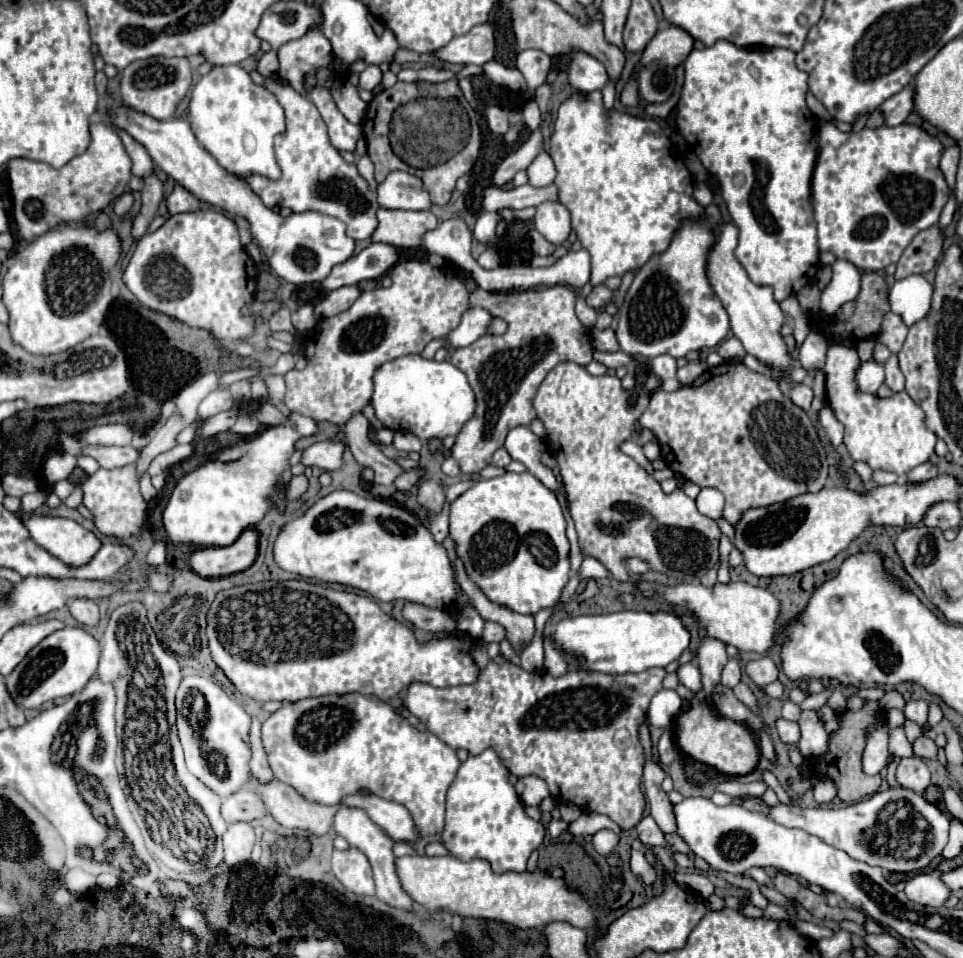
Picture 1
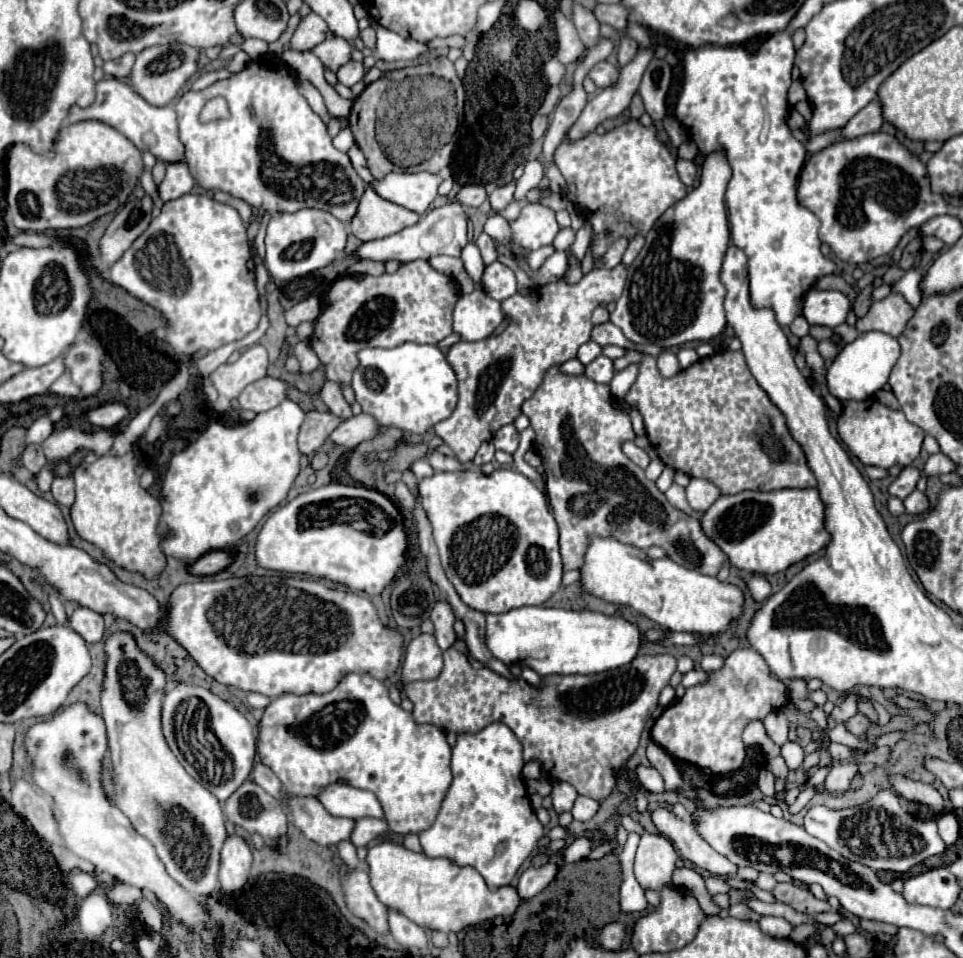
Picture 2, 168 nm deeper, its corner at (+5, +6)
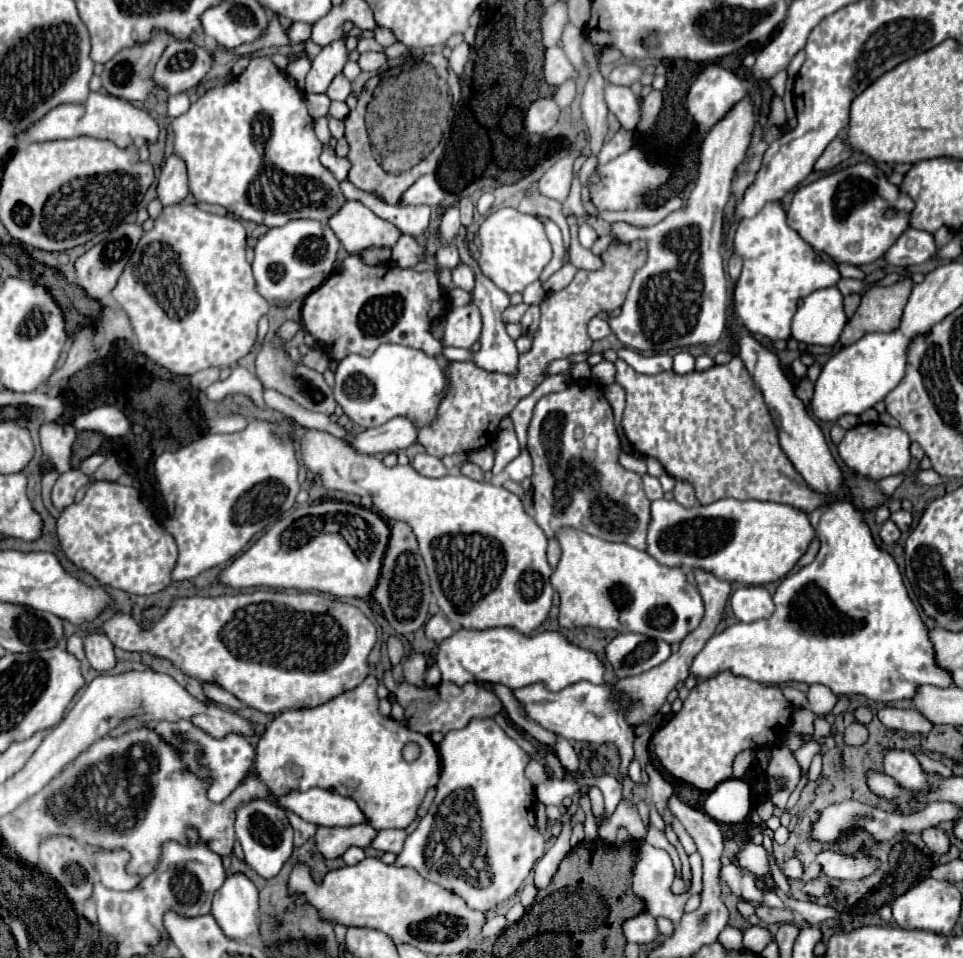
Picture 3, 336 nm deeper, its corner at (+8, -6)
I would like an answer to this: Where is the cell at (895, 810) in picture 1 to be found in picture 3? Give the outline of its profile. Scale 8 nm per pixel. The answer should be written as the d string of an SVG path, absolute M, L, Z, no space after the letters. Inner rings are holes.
M821 851L819 863L823 865L825 875L831 877L831 879L837 879L837 881L869 877L881 865L879 859L873 859L865 851L861 851L853 857L845 857L845 855L839 855L839 853L833 853L833 851Z

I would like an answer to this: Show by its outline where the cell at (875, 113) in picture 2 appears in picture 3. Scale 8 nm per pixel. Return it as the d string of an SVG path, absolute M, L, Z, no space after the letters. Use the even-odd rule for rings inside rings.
M837 137L837 139L833 139L833 141L827 145L827 149L825 149L823 155L817 159L817 163L815 163L813 169L815 169L815 171L829 171L829 169L837 167L841 161L845 161L845 159L849 157L849 153L851 153L849 145L845 145L843 137Z

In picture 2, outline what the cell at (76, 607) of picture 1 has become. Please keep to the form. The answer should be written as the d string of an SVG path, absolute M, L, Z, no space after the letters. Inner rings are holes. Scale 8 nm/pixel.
M78 607L74 615L70 617L70 627L84 637L86 643L102 641L104 637L104 619L96 611L90 611L88 607Z

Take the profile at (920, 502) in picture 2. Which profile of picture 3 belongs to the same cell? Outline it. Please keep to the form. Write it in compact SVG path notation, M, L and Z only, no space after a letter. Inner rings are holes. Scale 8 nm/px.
M899 509L897 513L891 515L891 521L901 529L901 531L909 531L911 529L911 513Z

